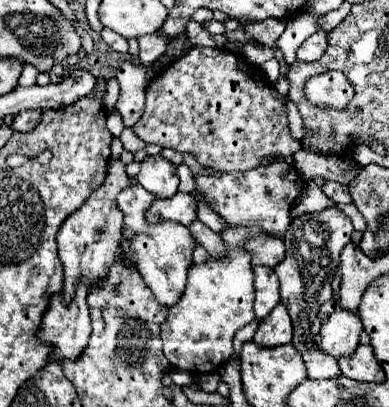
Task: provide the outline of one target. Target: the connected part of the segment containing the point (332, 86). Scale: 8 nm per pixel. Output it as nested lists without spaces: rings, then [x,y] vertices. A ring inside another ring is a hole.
[[[329,70],[317,76],[311,76],[305,82],[307,100],[317,108],[335,108],[343,110],[353,100],[353,86],[343,72]]]

